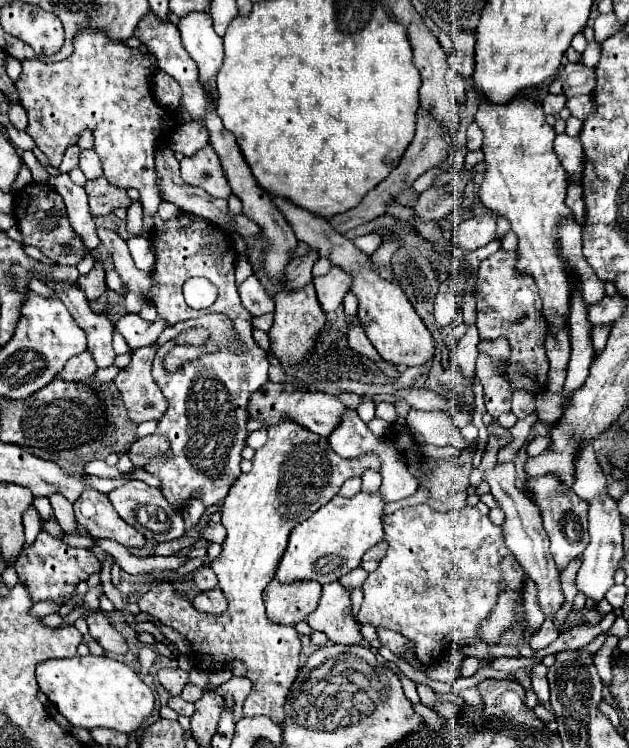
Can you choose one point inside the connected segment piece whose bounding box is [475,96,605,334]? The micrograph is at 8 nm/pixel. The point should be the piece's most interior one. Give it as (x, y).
(524, 182)

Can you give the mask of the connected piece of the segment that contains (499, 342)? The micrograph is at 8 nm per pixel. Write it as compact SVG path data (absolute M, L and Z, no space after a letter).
M495 338L489 342L479 342L479 352L487 352L493 358L501 358L507 360L511 350L509 350L509 342L505 338Z

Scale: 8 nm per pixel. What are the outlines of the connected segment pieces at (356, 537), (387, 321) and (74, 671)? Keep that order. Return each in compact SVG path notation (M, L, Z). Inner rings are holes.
M359 492L353 498L331 498L331 502L321 506L311 518L291 530L285 554L275 570L275 580L281 584L291 584L297 580L315 580L319 584L327 584L357 568L361 556L383 540L383 508L385 504L381 502L379 492Z
M271 196L271 198L275 200L277 208L287 218L291 228L295 230L297 240L307 242L311 248L315 248L319 252L319 256L329 258L333 266L341 266L343 270L351 272L351 276L353 276L351 292L355 292L355 296L359 298L359 322L361 322L367 338L371 340L371 344L381 354L381 358L393 366L407 366L407 368L427 364L433 358L435 342L433 342L429 330L425 328L425 324L421 322L421 318L417 316L417 312L413 310L407 296L399 290L399 286L395 286L395 282L379 278L375 274L375 270L371 268L369 256L363 254L343 234L335 232L327 220L317 218L309 212L303 212L301 208L293 206L291 202L287 202L283 198L277 198L277 196Z
M87 654L87 656L73 656L73 658L63 658L63 660L57 660L57 658L51 658L51 660L45 660L45 662L39 662L37 664L37 684L39 684L39 690L57 706L57 710L77 728L113 728L113 730L119 730L119 732L141 732L141 728L147 724L147 720L151 718L151 712L155 708L155 696L151 692L151 688L137 676L137 672L119 662L119 660L113 660L109 656L93 656L93 654Z

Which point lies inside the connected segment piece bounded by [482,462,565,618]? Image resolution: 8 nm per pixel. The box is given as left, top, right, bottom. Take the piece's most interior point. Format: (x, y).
(522, 529)

